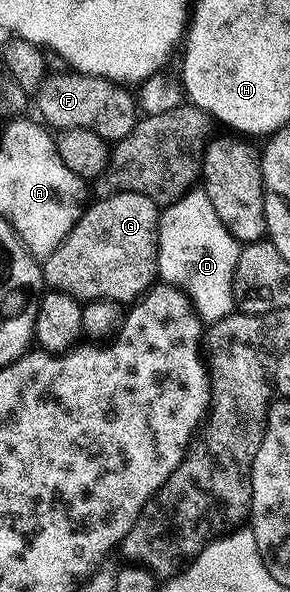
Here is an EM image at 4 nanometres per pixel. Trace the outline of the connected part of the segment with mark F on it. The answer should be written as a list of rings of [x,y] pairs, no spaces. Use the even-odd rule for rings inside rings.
[[[76,71],[54,73],[46,78],[44,87],[37,94],[35,109],[37,105],[38,111],[41,112],[39,114],[40,120],[54,130],[83,127],[95,131],[95,135],[99,135],[107,142],[116,143],[129,136],[129,132],[135,128],[139,120],[138,102],[135,100],[134,94],[132,97],[129,93],[132,92],[126,86],[116,81],[108,81],[106,77],[92,77],[89,73],[78,73]]]

